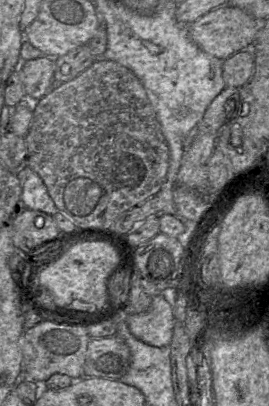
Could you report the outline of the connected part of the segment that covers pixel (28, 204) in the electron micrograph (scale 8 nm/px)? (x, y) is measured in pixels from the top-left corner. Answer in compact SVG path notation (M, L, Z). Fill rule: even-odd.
M25 166L16 176L19 178L22 186L22 207L42 211L51 216L58 212L49 196L46 185L37 173Z

